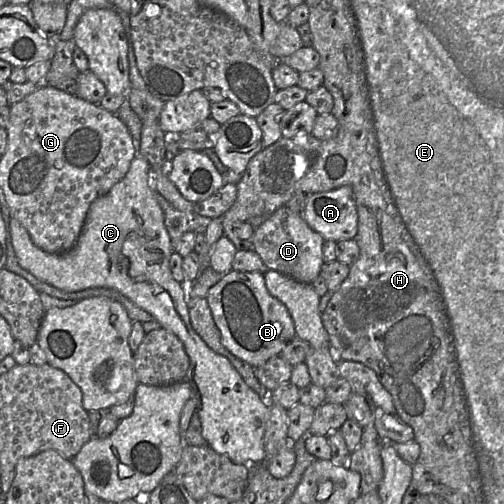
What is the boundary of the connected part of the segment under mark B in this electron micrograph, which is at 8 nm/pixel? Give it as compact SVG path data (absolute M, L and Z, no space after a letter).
M230 270L207 292L207 303L214 322L221 333L221 343L238 359L257 367L270 358L280 355L286 345L296 336L292 317L287 307L273 297L266 288L264 274L258 271Z

